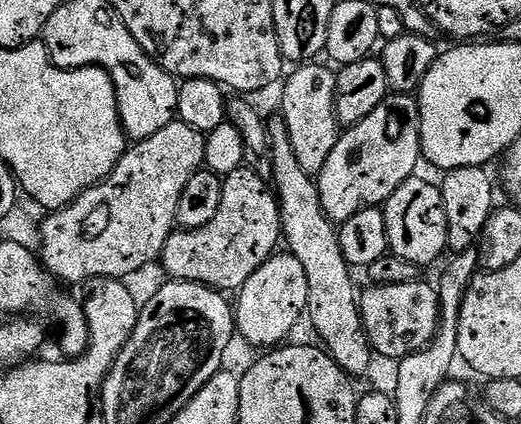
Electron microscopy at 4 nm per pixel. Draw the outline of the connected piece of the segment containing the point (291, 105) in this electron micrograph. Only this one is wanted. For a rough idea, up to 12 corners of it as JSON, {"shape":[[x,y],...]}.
{"shape":[[304,62],[283,81],[294,158],[319,177],[340,141],[336,72]]}

